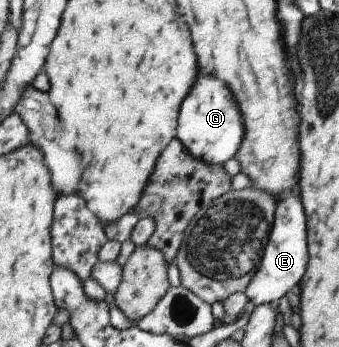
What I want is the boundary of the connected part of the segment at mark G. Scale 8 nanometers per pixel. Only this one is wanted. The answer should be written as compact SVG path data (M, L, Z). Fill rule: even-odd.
M199 74L195 90L189 94L187 102L183 102L179 116L179 138L192 155L210 163L224 165L237 156L245 138L245 126L241 108L229 84L221 82L221 78L215 78L215 74Z

